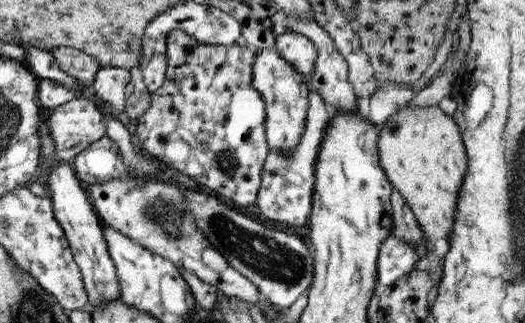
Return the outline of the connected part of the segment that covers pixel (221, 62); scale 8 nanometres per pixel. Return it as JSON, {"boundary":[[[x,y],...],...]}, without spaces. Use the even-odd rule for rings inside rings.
{"boundary":[[[181,29],[168,36],[168,69],[163,87],[151,96],[149,109],[138,118],[135,133],[143,147],[161,162],[205,185],[232,205],[249,207],[259,201],[261,167],[267,155],[267,103],[260,90],[253,86],[257,53],[250,46],[207,45],[198,42]]]}

